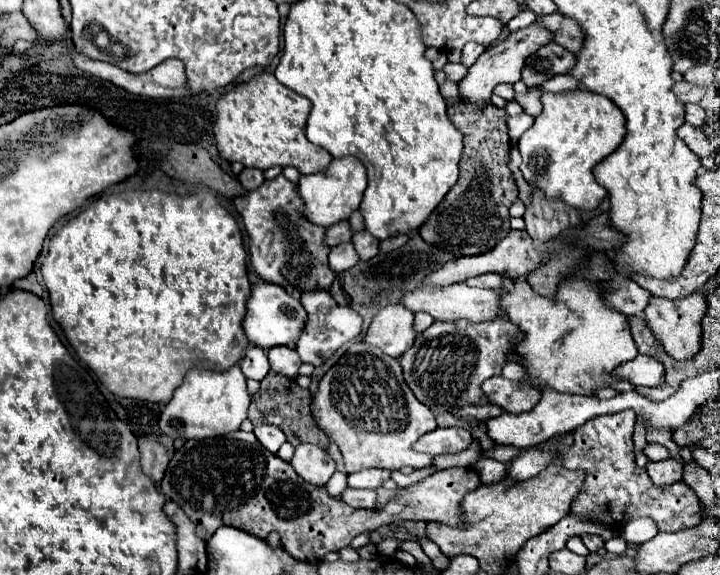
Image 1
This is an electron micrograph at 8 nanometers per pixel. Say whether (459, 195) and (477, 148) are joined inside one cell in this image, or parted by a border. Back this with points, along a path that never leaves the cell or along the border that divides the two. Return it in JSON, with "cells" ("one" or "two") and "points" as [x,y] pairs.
{"cells":"one","points":[[471,172]]}

